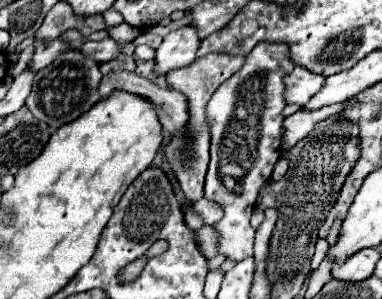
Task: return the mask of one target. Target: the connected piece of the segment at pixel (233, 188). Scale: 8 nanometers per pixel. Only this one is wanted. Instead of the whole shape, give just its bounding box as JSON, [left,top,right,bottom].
[204,44,294,262]

